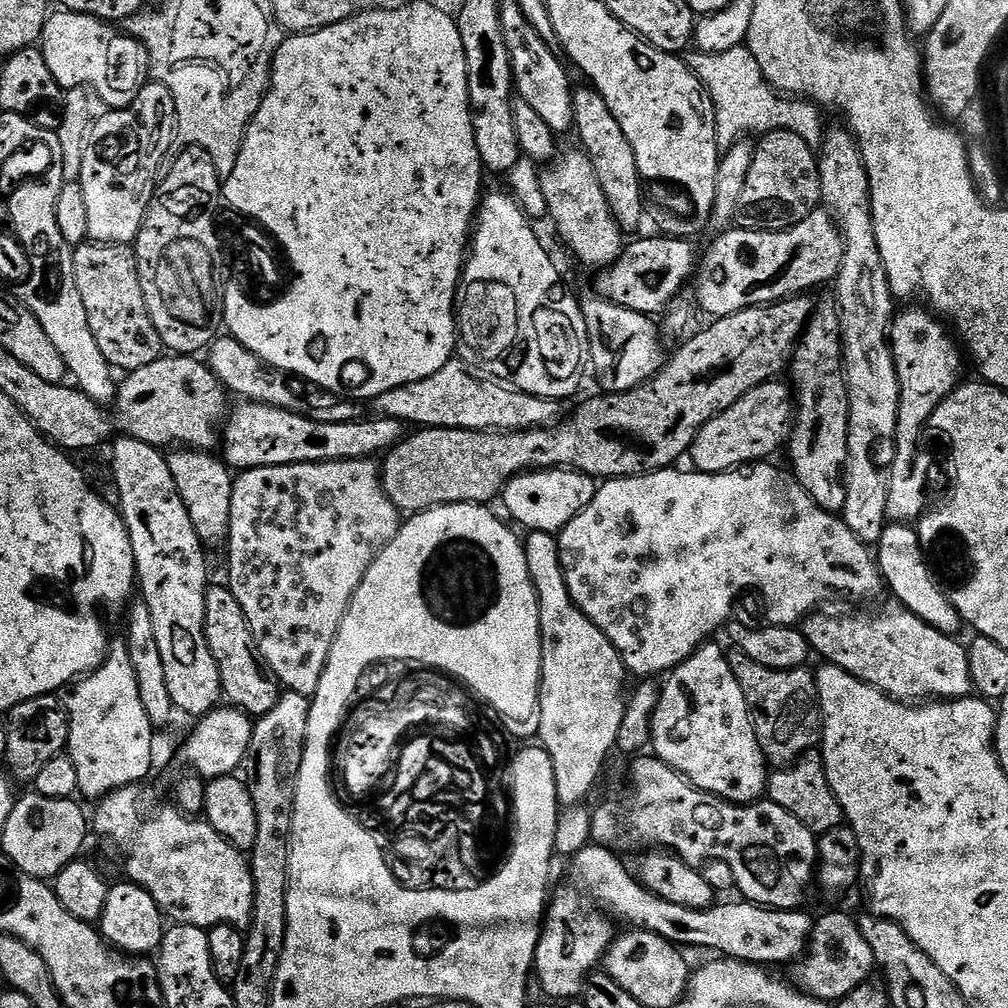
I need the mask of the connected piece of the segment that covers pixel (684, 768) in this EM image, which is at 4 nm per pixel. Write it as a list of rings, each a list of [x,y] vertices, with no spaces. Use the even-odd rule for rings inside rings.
[[[705,642],[700,645],[693,656],[686,658],[686,662],[682,662],[678,667],[673,668],[671,672],[667,673],[665,684],[660,688],[660,701],[652,715],[652,743],[650,745],[651,751],[662,762],[666,762],[674,770],[678,770],[683,774],[694,787],[703,792],[710,793],[711,796],[721,796],[722,799],[730,801],[732,804],[755,804],[765,795],[768,786],[768,777],[770,775],[770,765],[764,759],[762,754],[762,746],[756,737],[756,731],[752,725],[752,715],[748,709],[746,702],[746,694],[742,690],[742,686],[738,682],[738,678],[734,674],[734,670],[730,670],[728,665],[728,657],[725,649],[720,649],[716,642]]]

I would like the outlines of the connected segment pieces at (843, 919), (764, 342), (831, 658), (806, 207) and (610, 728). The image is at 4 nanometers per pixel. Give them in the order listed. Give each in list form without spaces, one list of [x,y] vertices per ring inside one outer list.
[[[828,912],[812,925],[812,939],[808,941],[807,953],[795,965],[796,980],[807,995],[825,1002],[838,1002],[858,985],[864,984],[873,975],[876,967],[870,942],[862,938],[859,923],[855,919],[851,920],[844,912]]]
[[[808,294],[798,296],[790,296],[786,300],[779,300],[773,304],[760,304],[756,308],[747,308],[746,310],[738,310],[738,314],[730,314],[722,316],[711,321],[709,328],[704,328],[701,332],[696,332],[676,353],[672,358],[661,367],[660,371],[647,380],[644,384],[639,384],[634,390],[629,392],[618,392],[615,394],[599,394],[593,400],[588,400],[569,420],[561,419],[559,423],[552,427],[531,428],[529,432],[475,432],[474,430],[462,430],[461,428],[420,428],[413,434],[405,435],[399,444],[395,444],[388,449],[382,460],[382,483],[386,494],[390,498],[390,502],[394,502],[394,506],[402,514],[415,514],[418,512],[429,512],[432,508],[441,508],[447,504],[482,504],[491,505],[492,499],[499,497],[504,491],[504,487],[510,483],[516,476],[520,476],[523,472],[535,472],[542,468],[567,468],[577,472],[585,472],[587,476],[593,478],[619,478],[621,476],[649,476],[651,472],[661,472],[664,468],[673,467],[677,463],[676,459],[680,455],[687,453],[691,449],[694,438],[698,434],[698,430],[702,430],[702,426],[706,426],[706,422],[710,422],[710,418],[714,418],[718,414],[722,414],[722,410],[730,410],[730,406],[734,406],[734,402],[738,402],[738,398],[742,398],[742,394],[750,394],[750,390],[754,390],[758,386],[768,383],[769,380],[777,379],[781,374],[780,371],[787,369],[791,365],[792,357],[796,351],[796,346],[800,342],[801,336],[804,335],[804,329],[808,327],[809,320],[812,319],[814,311],[813,297]]]
[[[895,606],[895,607],[896,608],[886,609],[885,612],[881,614],[881,616],[820,616],[821,614],[813,614],[813,615],[807,617],[807,619],[805,619],[803,621],[802,631],[803,631],[805,638],[808,639],[809,649],[811,649],[811,651],[813,653],[815,653],[815,655],[817,652],[817,654],[820,655],[822,658],[821,661],[833,664],[834,666],[838,666],[842,670],[846,670],[854,678],[858,678],[864,684],[869,684],[870,686],[874,686],[875,688],[877,688],[877,690],[884,693],[885,696],[890,696],[894,700],[898,700],[901,702],[932,702],[932,701],[938,701],[938,700],[962,700],[966,696],[973,695],[974,689],[972,686],[972,679],[970,678],[970,662],[968,661],[968,649],[967,649],[967,647],[965,647],[965,645],[963,643],[960,645],[958,642],[959,639],[957,639],[956,636],[947,636],[946,634],[942,634],[938,630],[934,630],[934,626],[930,626],[926,622],[922,622],[922,618],[918,618],[917,616],[915,616],[915,614],[913,614],[912,612],[909,612],[907,608],[905,608],[903,606]]]
[[[766,132],[756,144],[754,162],[750,162],[750,174],[746,174],[746,187],[738,198],[738,210],[734,221],[737,228],[749,228],[755,232],[781,232],[798,226],[809,214],[821,207],[820,161],[817,153],[798,134],[789,132]]]
[[[528,532],[523,541],[526,554],[526,566],[530,570],[530,582],[538,594],[538,610],[540,611],[540,637],[542,638],[542,678],[540,679],[540,702],[538,705],[538,721],[540,720],[539,743],[550,754],[554,762],[554,782],[556,793],[560,799],[561,809],[575,808],[583,805],[584,800],[592,792],[608,755],[613,755],[618,730],[622,727],[626,688],[624,692],[624,676],[626,669],[618,650],[582,614],[582,610],[570,598],[570,590],[566,586],[566,578],[560,561],[560,541],[550,532]]]

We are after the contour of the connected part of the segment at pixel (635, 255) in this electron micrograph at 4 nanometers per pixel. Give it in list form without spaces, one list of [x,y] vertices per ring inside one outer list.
[[[671,234],[636,240],[627,245],[610,267],[597,271],[595,295],[623,308],[655,317],[681,295],[684,283],[692,276],[692,248],[687,239]]]

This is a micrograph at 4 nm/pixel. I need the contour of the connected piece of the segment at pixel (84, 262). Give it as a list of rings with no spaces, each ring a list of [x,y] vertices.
[[[85,242],[75,245],[72,257],[74,282],[78,282],[78,294],[82,294],[82,303],[86,305],[90,330],[94,330],[98,350],[106,354],[113,369],[124,368],[123,371],[129,373],[159,360],[165,347],[142,294],[135,247],[132,244]]]

